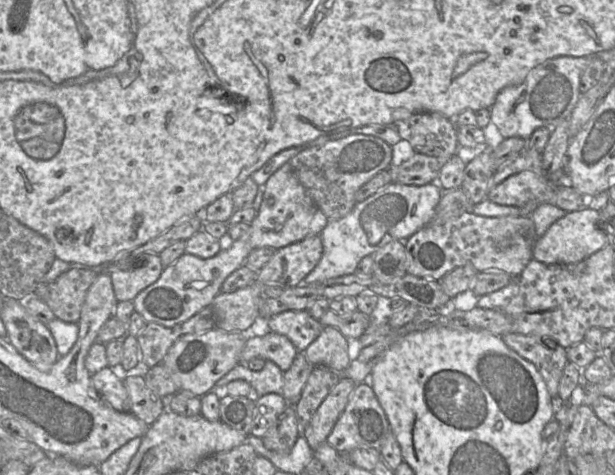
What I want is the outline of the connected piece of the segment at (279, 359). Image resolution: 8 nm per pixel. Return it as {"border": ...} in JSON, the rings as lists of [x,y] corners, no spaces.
{"border":[[[269,332],[264,336],[248,334],[244,348],[240,354],[240,364],[253,358],[273,361],[283,372],[289,370],[298,350],[284,335]]]}

